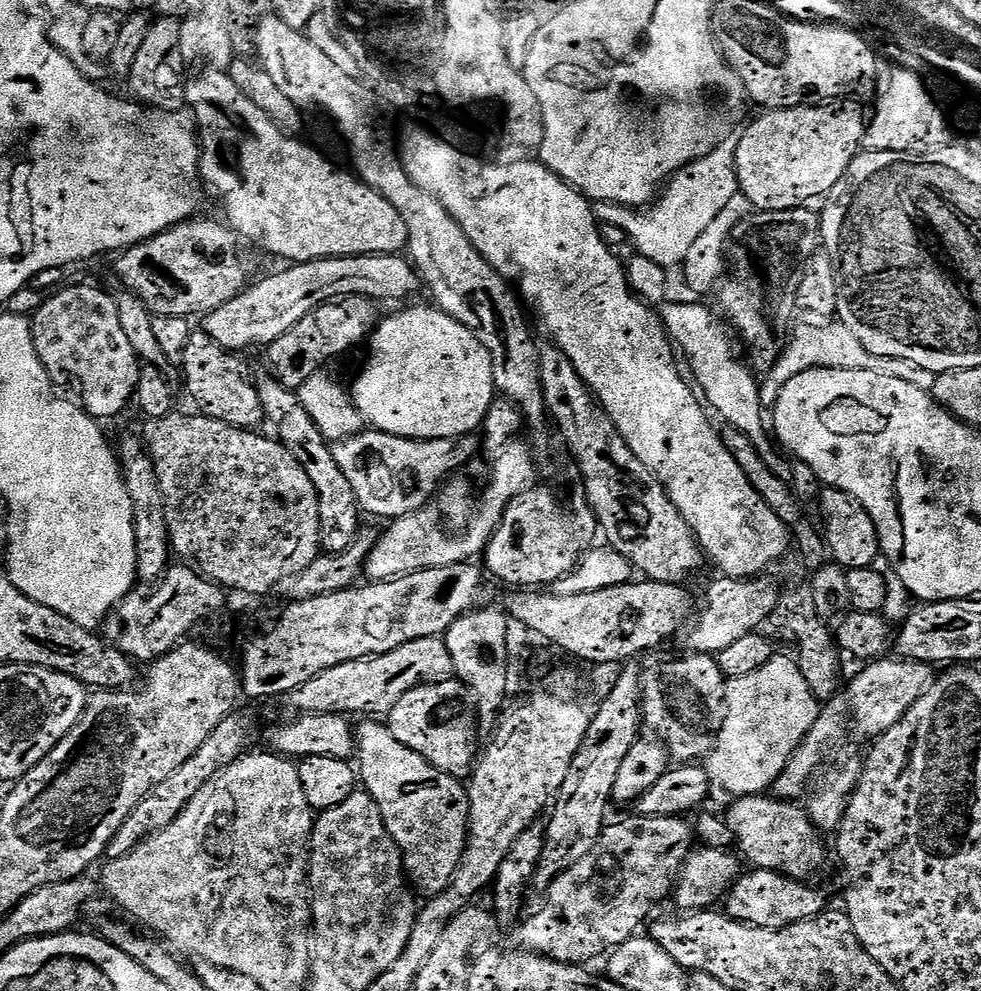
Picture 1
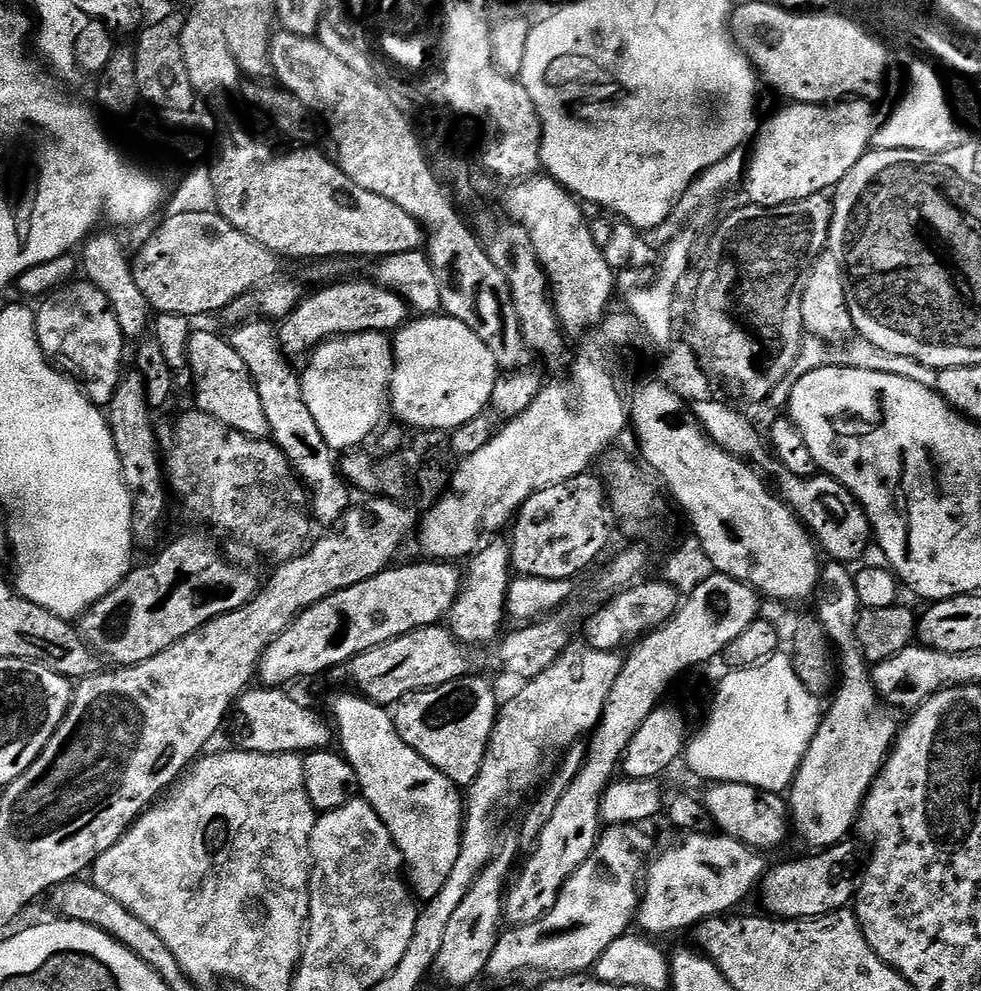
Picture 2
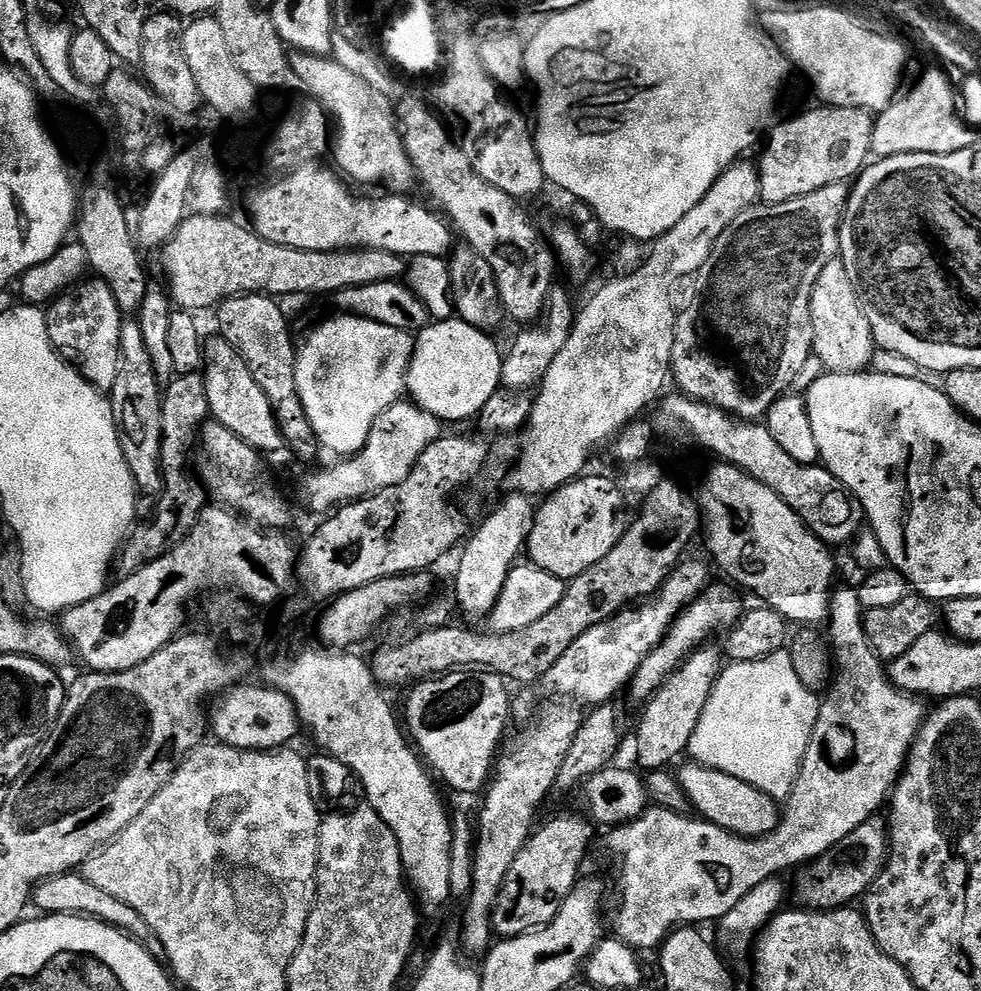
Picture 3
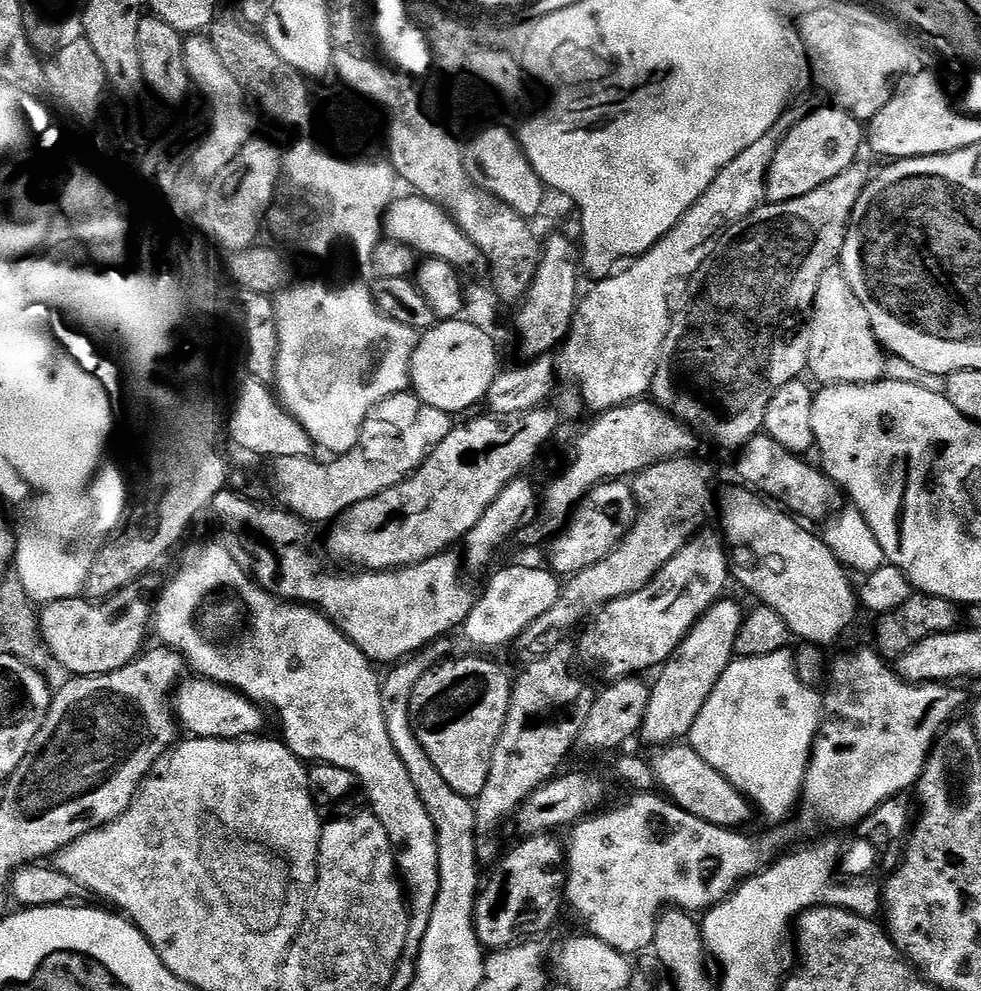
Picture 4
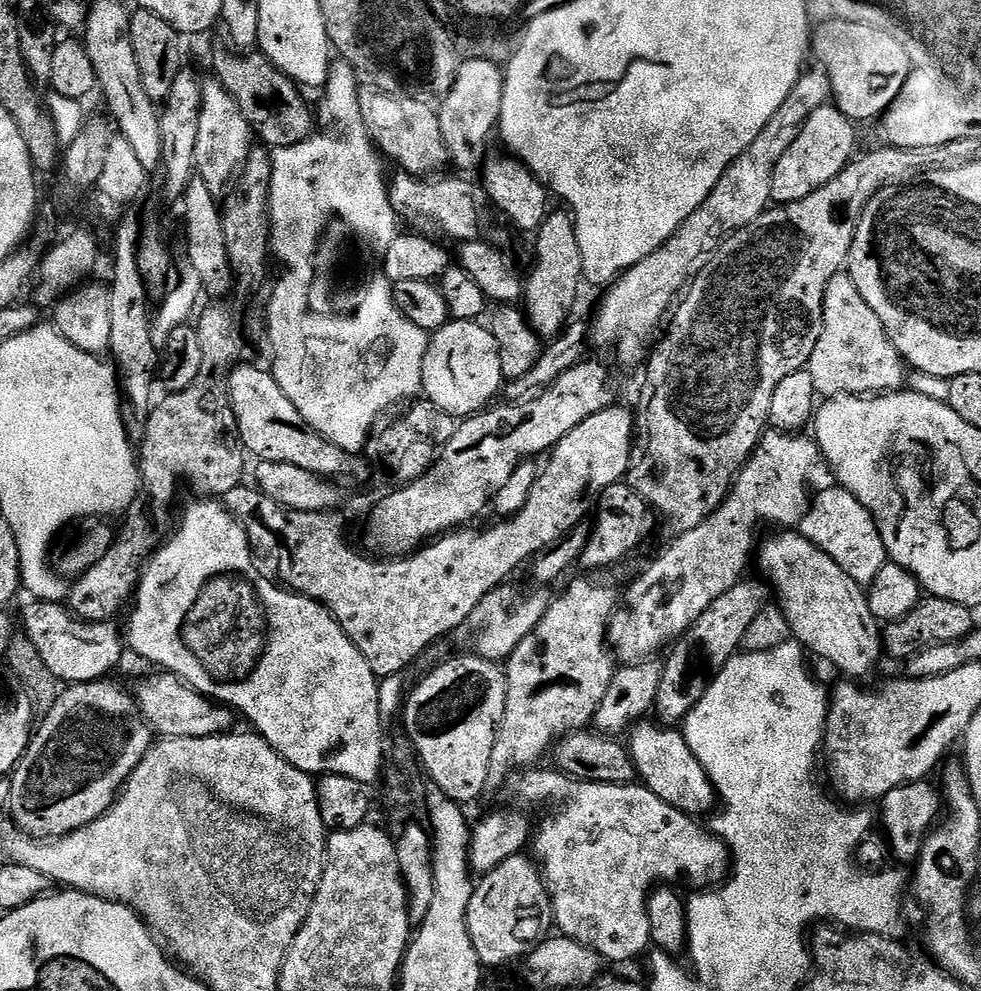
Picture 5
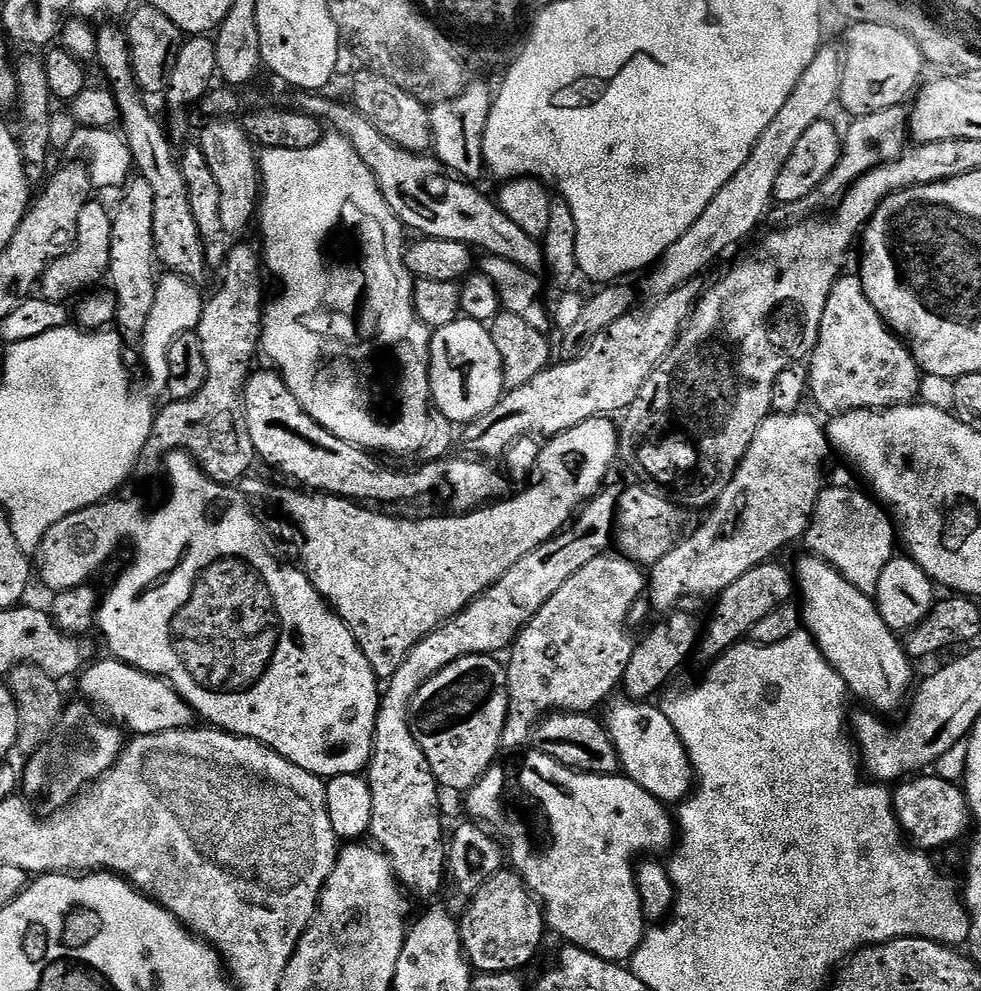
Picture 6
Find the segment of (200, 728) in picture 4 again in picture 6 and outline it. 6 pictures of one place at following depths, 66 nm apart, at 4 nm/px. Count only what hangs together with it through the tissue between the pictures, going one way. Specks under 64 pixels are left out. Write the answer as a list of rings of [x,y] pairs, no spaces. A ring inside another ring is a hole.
[[[115,658],[89,663],[79,673],[80,692],[93,709],[99,710],[111,723],[127,730],[133,737],[162,734],[170,730],[191,728],[192,707],[161,676],[151,676]]]

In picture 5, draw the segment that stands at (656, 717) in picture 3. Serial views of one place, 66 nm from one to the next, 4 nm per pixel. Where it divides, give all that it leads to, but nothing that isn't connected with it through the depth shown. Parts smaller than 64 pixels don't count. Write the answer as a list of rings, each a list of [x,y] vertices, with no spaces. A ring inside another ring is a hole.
[[[741,579],[740,583],[730,586],[726,594],[721,594],[715,602],[710,602],[710,606],[702,610],[702,614],[688,627],[688,631],[675,641],[671,649],[672,657],[662,666],[664,673],[658,686],[654,709],[655,715],[660,715],[661,717],[657,717],[665,725],[679,725],[688,717],[690,710],[694,710],[716,673],[721,672],[726,662],[730,662],[741,651],[740,643],[742,638],[746,638],[750,622],[754,622],[754,618],[758,618],[758,614],[769,603],[769,585],[759,579],[748,579]]]

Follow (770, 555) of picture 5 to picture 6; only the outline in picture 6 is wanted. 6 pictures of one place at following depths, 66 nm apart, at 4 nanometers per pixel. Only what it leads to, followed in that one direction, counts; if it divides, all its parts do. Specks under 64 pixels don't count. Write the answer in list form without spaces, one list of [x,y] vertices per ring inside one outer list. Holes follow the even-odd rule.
[[[805,554],[797,564],[794,564],[794,580],[798,585],[798,600],[800,596],[799,603],[802,605],[802,624],[803,627],[812,635],[814,642],[818,646],[818,650],[826,658],[826,662],[830,662],[830,666],[834,666],[834,670],[841,678],[846,682],[849,693],[853,697],[857,696],[861,700],[861,705],[867,706],[871,711],[877,714],[885,714],[884,712],[896,712],[905,707],[906,701],[909,699],[910,693],[914,688],[914,680],[912,684],[912,667],[914,667],[913,661],[910,659],[907,652],[904,651],[904,646],[901,637],[897,635],[895,631],[892,631],[890,626],[882,620],[882,616],[879,613],[879,607],[876,605],[875,599],[871,595],[863,593],[862,590],[858,590],[856,586],[852,585],[850,581],[845,578],[838,569],[832,564],[828,564],[820,556],[813,554]]]

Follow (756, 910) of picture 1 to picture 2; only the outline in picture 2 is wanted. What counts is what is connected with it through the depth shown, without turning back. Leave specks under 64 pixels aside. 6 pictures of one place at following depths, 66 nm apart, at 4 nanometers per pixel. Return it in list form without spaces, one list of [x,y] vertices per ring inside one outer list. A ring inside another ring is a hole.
[[[841,842],[801,860],[788,860],[767,869],[758,885],[760,904],[767,915],[778,920],[813,920],[847,909],[853,903],[862,876],[862,852],[855,843]]]

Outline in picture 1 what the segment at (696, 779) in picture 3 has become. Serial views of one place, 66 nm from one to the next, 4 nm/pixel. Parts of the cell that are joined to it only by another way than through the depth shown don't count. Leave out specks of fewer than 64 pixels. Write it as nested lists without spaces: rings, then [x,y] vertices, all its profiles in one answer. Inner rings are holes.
[[[771,794],[741,796],[733,799],[731,803],[732,809],[726,812],[726,819],[730,830],[734,830],[739,851],[744,851],[743,859],[745,861],[748,859],[752,868],[774,870],[782,873],[783,876],[805,882],[813,879],[812,875],[824,864],[824,844],[820,841],[821,833],[808,819],[805,809],[799,803],[778,800]]]

